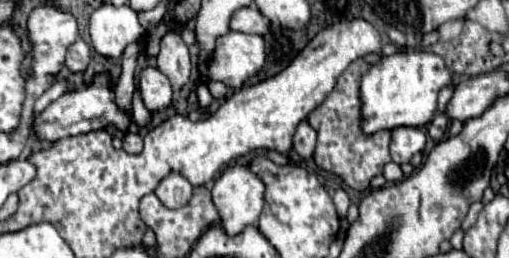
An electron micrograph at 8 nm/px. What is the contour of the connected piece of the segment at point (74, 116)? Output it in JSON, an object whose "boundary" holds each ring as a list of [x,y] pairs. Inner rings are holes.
{"boundary":[[[100,72],[94,76],[92,84],[78,88],[78,90],[68,90],[58,100],[54,100],[42,114],[36,116],[34,128],[42,140],[56,142],[66,136],[78,136],[78,134],[86,134],[92,130],[104,130],[106,126],[114,126],[126,134],[130,124],[132,124],[130,114],[120,110],[116,104],[112,76],[108,72]]]}

